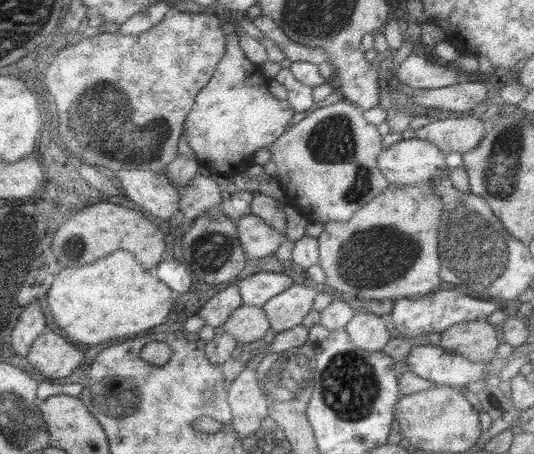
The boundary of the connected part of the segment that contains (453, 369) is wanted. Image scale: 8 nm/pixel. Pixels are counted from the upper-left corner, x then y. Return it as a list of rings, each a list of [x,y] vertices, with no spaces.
[[[437,346],[412,347],[404,359],[407,369],[417,377],[437,386],[464,387],[467,383],[485,378],[488,363],[473,363],[460,355]]]

